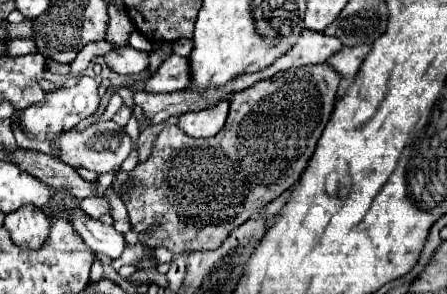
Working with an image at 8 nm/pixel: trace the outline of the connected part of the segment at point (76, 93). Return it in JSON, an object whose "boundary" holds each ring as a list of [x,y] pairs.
{"boundary":[[[81,75],[77,85],[67,87],[67,89],[59,89],[59,91],[51,91],[43,97],[43,101],[27,107],[25,111],[21,111],[19,115],[19,129],[31,137],[31,139],[51,139],[61,135],[61,131],[69,131],[71,127],[79,125],[81,121],[85,121],[87,117],[91,117],[93,113],[97,113],[99,109],[99,95],[97,95],[97,83],[93,77]]]}

